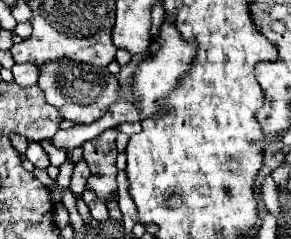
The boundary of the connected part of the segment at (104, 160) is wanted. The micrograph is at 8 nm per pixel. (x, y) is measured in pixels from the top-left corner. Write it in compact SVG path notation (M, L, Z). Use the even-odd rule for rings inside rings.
M107 129L103 135L83 143L83 159L87 161L91 169L91 177L87 181L87 187L107 205L111 197L117 193L117 129Z

